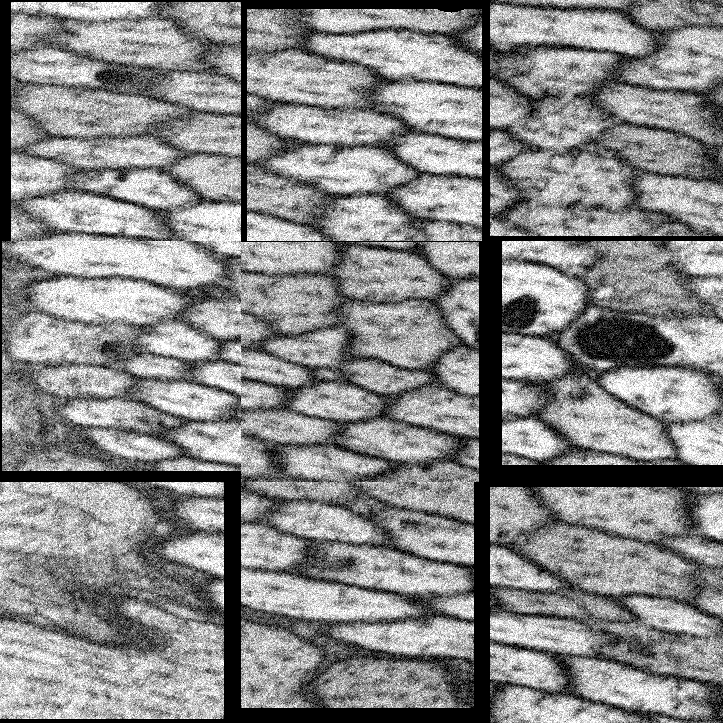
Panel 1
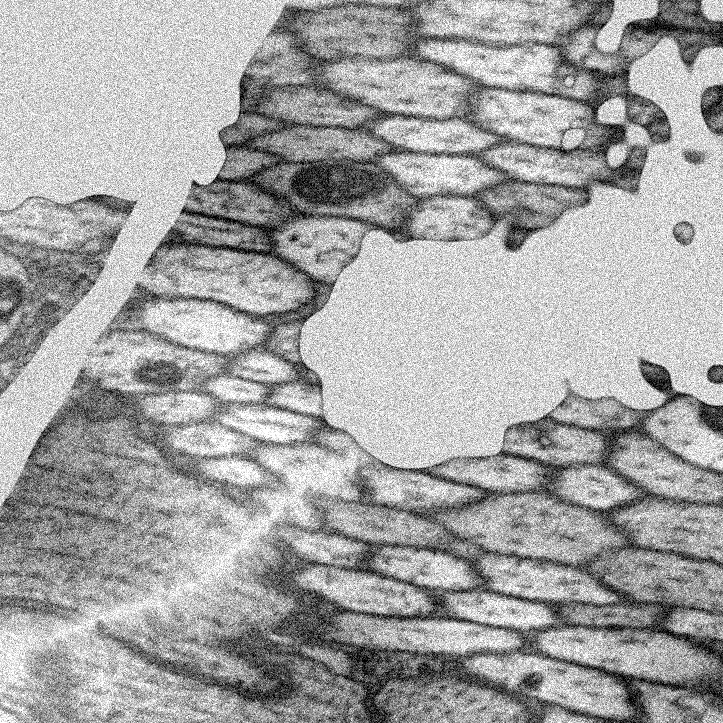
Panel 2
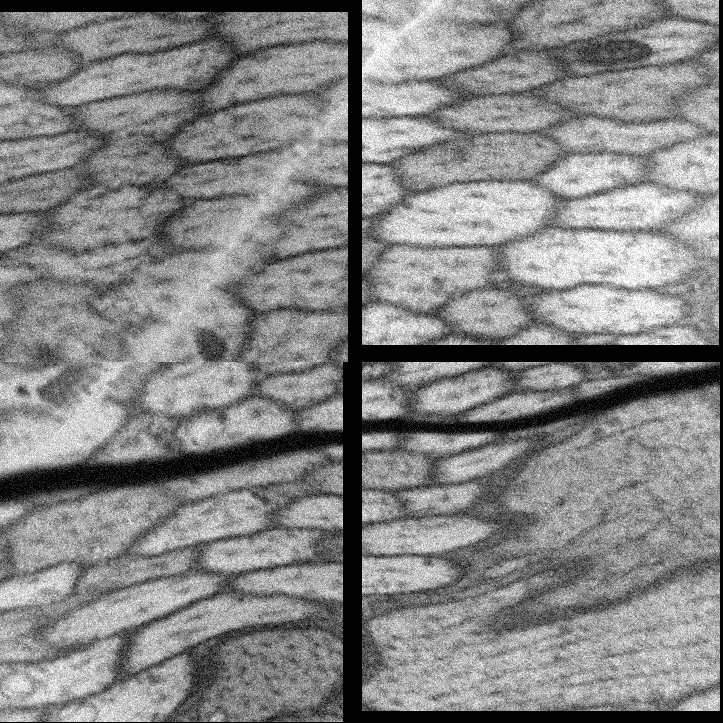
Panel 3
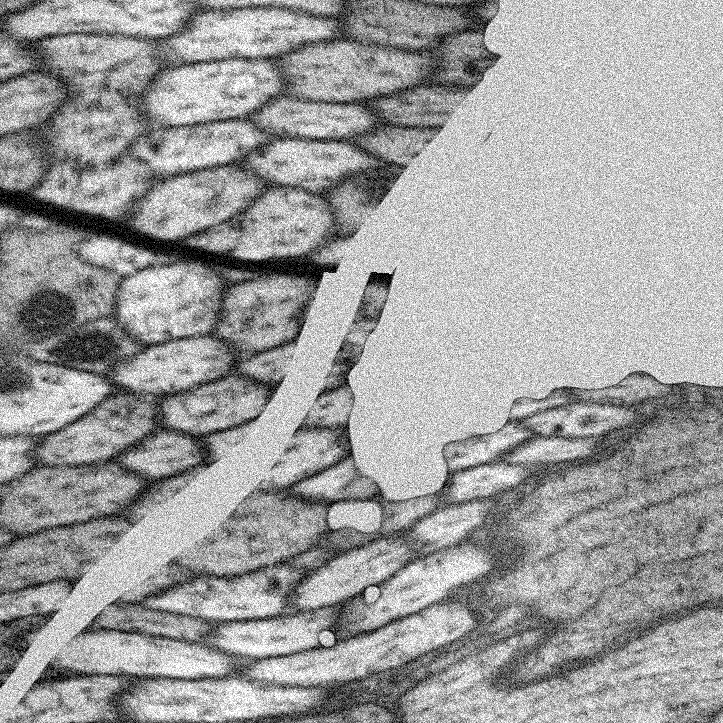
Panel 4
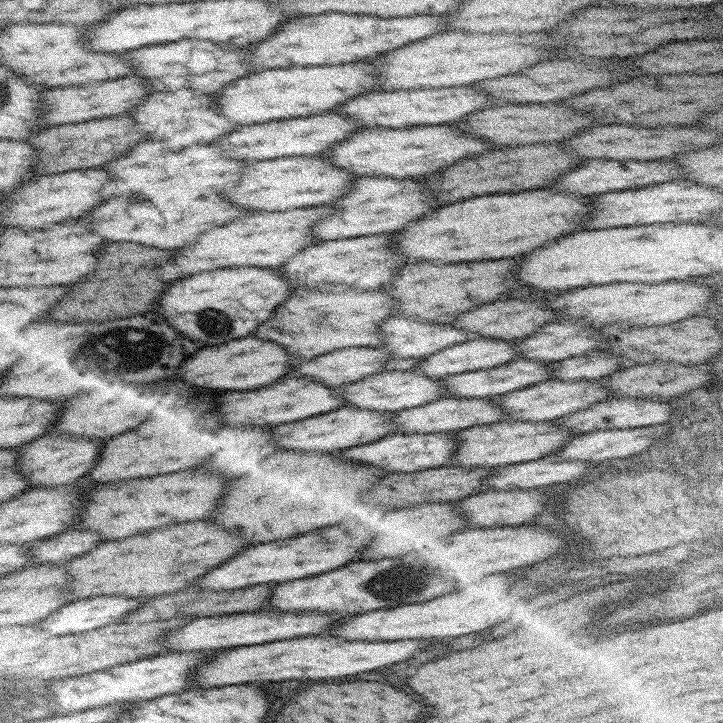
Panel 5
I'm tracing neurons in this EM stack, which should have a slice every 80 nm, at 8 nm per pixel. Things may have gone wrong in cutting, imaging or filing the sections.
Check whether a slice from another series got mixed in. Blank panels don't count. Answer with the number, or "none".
none

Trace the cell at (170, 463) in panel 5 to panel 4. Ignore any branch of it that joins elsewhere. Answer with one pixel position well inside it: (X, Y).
(117, 424)

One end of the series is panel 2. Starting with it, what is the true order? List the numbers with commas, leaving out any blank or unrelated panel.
2, 4, 3, 1, 5

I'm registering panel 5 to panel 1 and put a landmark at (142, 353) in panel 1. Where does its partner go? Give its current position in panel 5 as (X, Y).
(572, 358)

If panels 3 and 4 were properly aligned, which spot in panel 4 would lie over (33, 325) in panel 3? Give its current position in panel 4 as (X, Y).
(40, 277)

